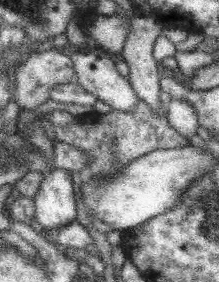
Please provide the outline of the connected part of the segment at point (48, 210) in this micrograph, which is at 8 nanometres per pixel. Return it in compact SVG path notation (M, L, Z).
M54 169L46 174L36 195L35 218L46 229L60 229L76 221L76 194L72 174Z

